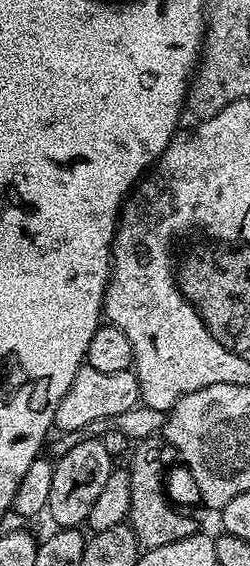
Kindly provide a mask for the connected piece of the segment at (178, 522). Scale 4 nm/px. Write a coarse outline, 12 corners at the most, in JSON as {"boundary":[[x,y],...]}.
{"boundary":[[160,435],[127,458],[132,526],[141,550],[198,531],[164,494],[175,449]]}

